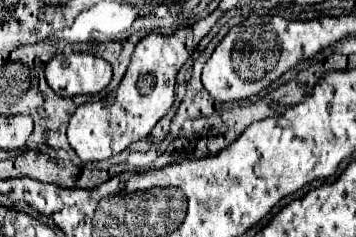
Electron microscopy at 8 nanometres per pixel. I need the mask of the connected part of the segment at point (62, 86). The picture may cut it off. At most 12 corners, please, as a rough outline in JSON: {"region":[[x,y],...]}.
{"region":[[56,54],[46,82],[58,96],[96,94],[112,66],[94,54]]}

